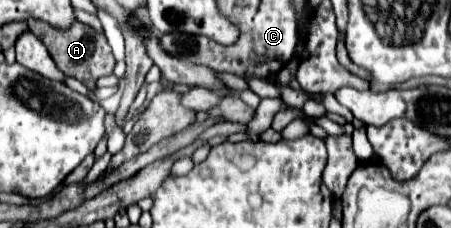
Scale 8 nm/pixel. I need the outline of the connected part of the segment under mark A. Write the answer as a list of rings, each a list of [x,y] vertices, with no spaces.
[[[29,20],[29,30],[45,44],[45,48],[49,50],[51,58],[55,60],[57,68],[65,74],[65,76],[71,76],[71,78],[77,78],[79,82],[83,82],[89,90],[95,90],[95,82],[97,78],[101,76],[107,76],[113,72],[113,66],[115,66],[115,58],[111,54],[111,48],[107,44],[107,38],[103,34],[97,34],[93,32],[89,26],[81,24],[81,22],[75,22],[69,30],[55,30],[51,28],[47,22],[41,22],[41,20]]]

